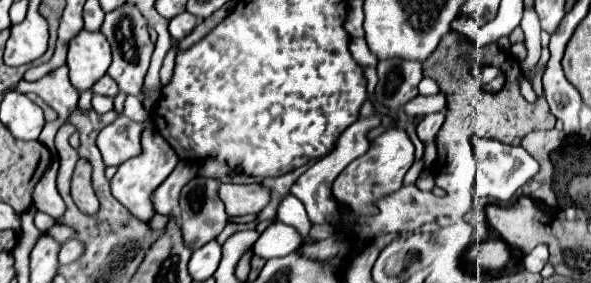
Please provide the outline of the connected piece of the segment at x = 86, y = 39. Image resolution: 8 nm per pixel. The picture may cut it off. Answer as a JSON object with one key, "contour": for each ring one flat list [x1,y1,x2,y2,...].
{"contour":[[81,30,69,42,67,68,71,84,83,92,89,90,109,68,111,64,111,46,105,40,103,32]]}

